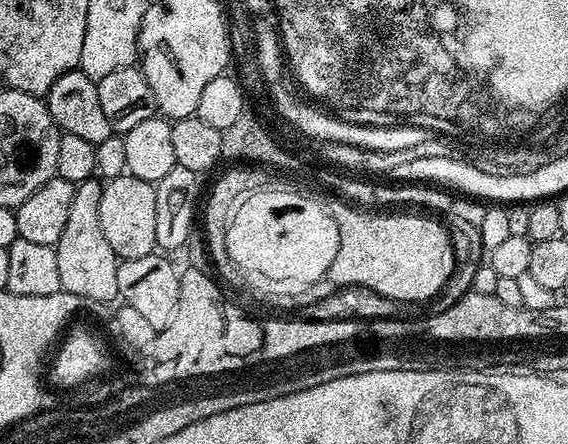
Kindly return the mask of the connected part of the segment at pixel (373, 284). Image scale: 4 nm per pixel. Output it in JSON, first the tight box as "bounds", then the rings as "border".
{"bounds":[328,208,454,302],"border":[[[346,208],[337,221],[340,246],[336,250],[336,258],[332,258],[328,273],[331,285],[359,284],[361,288],[371,288],[394,300],[426,302],[444,287],[447,278],[454,273],[454,247],[450,244],[450,233],[443,225],[441,228],[426,216],[373,216],[370,212]]]}

